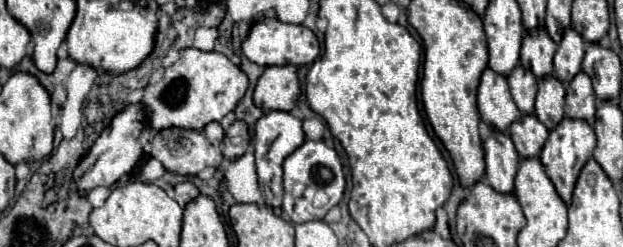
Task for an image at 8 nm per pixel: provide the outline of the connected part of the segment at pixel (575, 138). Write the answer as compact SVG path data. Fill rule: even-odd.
M565 118L555 130L551 130L549 140L547 140L547 144L543 146L541 164L543 164L549 180L555 184L561 200L563 200L567 206L571 204L571 194L573 194L575 182L577 182L577 178L579 178L579 172L581 172L581 168L587 164L587 160L591 158L593 148L595 148L593 128L591 128L587 122L571 120L571 118Z

